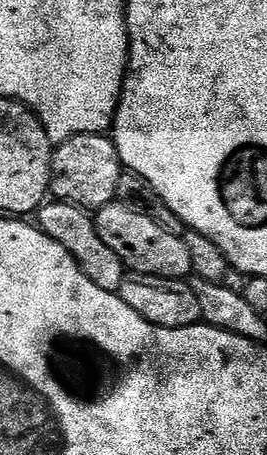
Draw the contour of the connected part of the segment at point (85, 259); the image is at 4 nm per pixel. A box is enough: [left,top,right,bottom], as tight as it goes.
[36,200,127,294]

